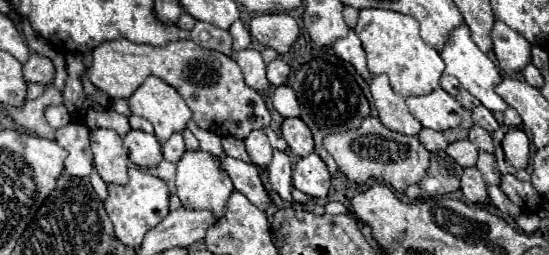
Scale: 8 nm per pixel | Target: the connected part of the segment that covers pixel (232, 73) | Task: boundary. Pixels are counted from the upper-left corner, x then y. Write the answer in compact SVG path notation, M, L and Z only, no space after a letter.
M116 39L116 41L104 41L94 49L94 63L88 69L88 79L102 89L104 93L108 93L112 99L128 99L142 83L148 75L156 75L160 77L164 83L172 85L182 99L186 101L186 105L192 109L194 113L194 123L210 133L216 133L218 137L236 137L240 141L244 141L244 137L248 137L250 131L254 129L262 129L270 125L270 113L266 109L264 99L250 89L244 83L242 71L238 67L238 63L222 53L212 53L208 49L202 49L200 45L196 45L192 39L184 39L184 41L170 41L164 47L154 47L154 45L138 45L132 43L128 39Z

